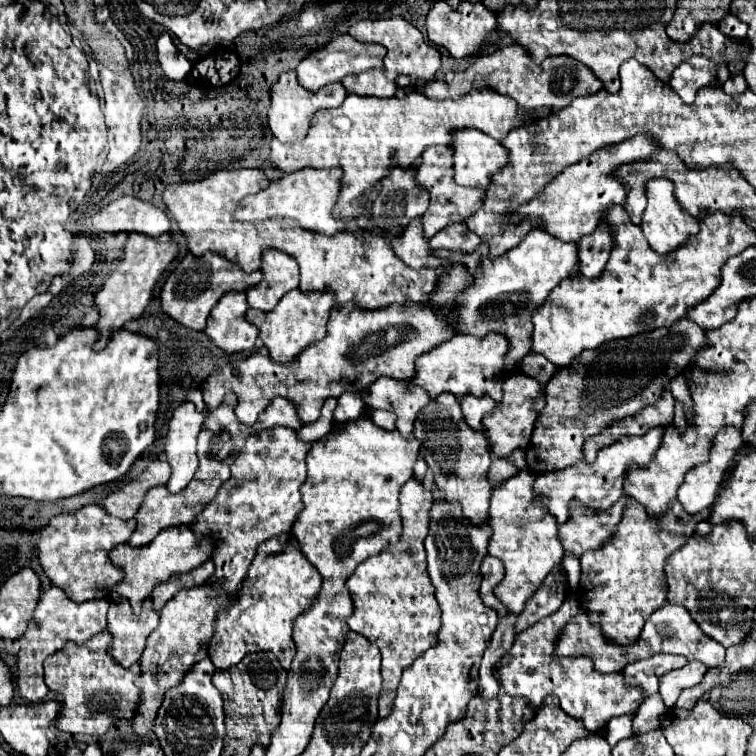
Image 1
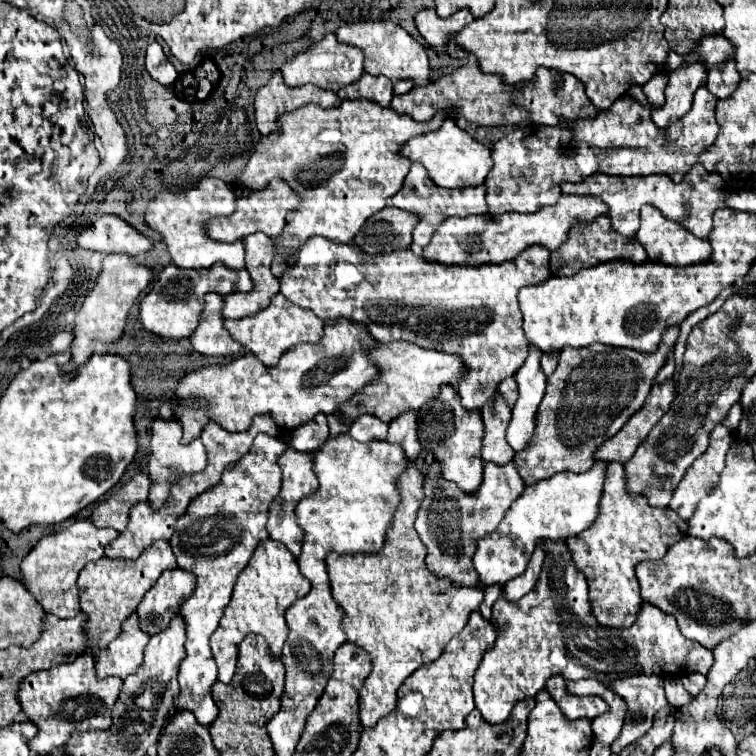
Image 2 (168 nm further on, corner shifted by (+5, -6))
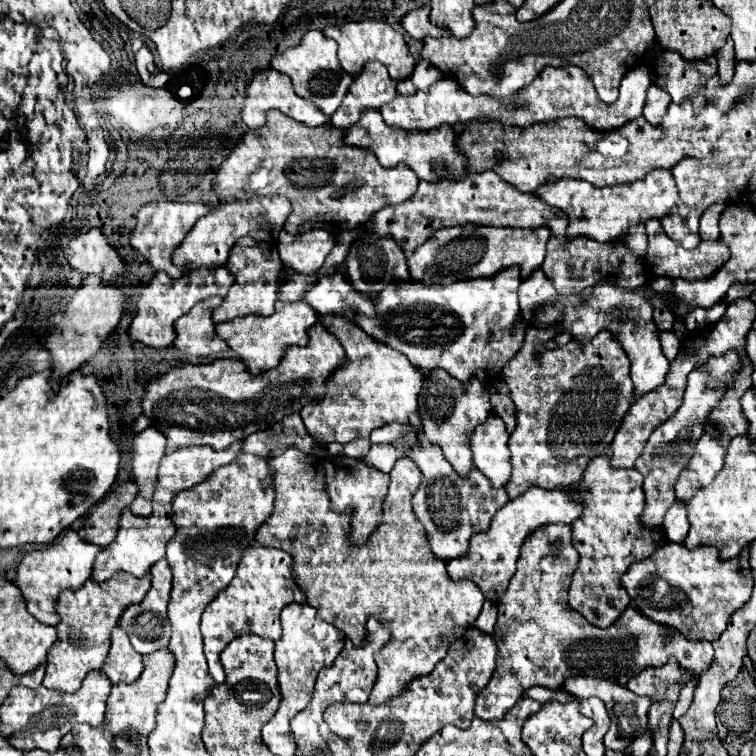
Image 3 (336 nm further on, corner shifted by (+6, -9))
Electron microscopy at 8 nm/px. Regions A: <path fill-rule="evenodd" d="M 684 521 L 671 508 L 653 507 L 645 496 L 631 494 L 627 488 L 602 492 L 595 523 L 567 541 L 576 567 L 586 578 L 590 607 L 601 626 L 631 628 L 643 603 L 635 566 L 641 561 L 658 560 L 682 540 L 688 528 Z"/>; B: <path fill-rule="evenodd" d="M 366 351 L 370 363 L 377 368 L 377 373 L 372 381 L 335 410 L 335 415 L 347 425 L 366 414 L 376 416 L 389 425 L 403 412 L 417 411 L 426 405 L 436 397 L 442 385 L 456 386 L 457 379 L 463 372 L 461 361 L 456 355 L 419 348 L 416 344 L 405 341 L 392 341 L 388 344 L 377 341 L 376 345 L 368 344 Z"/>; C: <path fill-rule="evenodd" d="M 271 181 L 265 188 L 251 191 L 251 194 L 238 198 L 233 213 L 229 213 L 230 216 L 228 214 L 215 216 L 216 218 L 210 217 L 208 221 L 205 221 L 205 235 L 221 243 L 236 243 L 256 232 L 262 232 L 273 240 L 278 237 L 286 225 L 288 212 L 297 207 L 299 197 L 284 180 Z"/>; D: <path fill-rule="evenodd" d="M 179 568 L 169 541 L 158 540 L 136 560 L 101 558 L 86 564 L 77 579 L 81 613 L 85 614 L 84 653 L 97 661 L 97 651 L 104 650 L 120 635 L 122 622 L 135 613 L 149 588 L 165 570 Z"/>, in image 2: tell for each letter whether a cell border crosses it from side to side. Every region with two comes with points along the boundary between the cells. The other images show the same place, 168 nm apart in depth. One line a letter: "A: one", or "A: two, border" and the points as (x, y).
A: one
B: one
C: one
D: one

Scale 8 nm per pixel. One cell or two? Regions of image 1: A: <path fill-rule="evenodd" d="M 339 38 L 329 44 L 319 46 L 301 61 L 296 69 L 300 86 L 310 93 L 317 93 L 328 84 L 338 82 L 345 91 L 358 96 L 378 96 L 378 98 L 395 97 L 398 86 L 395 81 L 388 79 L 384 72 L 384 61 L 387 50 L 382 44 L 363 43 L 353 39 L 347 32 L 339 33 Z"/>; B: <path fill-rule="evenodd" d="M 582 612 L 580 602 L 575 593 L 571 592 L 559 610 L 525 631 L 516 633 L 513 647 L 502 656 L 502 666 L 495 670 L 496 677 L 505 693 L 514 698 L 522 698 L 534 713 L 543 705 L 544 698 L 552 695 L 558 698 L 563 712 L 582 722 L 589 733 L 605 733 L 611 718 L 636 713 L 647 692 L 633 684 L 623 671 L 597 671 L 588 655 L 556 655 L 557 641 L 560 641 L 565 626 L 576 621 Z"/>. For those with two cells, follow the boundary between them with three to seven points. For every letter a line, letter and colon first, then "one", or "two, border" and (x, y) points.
A: two, border (383, 69), (372, 67), (358, 73), (347, 74), (340, 82)
B: one

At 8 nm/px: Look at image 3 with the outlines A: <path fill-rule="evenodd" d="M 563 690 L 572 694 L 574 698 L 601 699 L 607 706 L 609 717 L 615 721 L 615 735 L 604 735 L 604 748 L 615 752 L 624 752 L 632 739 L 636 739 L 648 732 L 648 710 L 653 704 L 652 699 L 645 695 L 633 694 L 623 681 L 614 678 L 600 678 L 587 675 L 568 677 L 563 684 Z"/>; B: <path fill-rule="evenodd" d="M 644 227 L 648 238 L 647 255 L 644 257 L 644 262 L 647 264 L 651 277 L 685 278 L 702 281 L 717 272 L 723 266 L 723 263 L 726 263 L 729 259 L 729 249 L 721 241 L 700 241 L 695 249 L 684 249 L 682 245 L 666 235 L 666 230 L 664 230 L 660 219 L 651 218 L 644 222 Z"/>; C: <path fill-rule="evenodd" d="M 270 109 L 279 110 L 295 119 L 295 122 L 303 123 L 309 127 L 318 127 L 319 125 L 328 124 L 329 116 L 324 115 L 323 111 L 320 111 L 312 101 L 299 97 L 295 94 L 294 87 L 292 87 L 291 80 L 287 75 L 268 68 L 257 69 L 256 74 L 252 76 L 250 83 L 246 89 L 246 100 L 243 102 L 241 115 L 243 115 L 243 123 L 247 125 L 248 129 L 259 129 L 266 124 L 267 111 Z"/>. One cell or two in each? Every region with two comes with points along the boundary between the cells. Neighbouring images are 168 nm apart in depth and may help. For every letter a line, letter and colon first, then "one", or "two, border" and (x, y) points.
A: one
B: one
C: one

